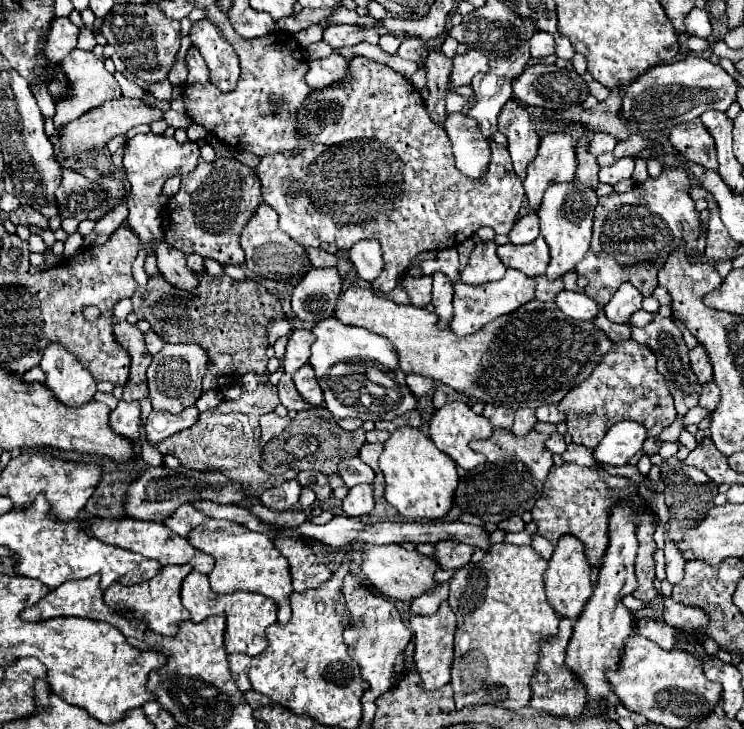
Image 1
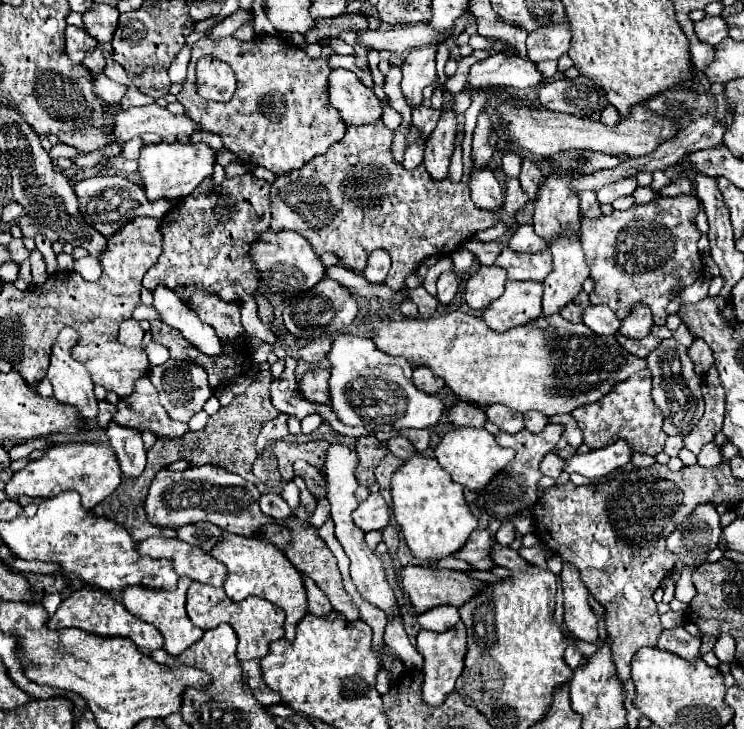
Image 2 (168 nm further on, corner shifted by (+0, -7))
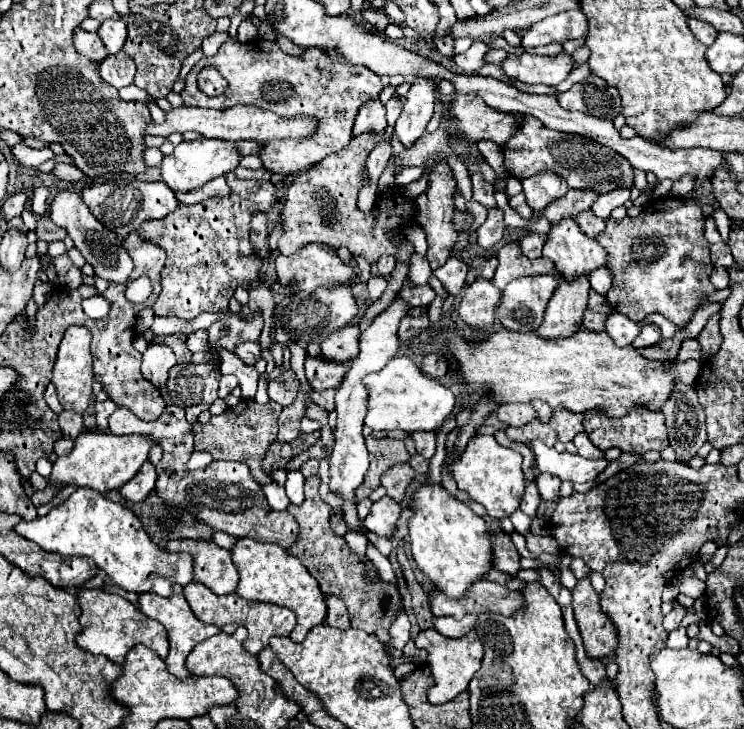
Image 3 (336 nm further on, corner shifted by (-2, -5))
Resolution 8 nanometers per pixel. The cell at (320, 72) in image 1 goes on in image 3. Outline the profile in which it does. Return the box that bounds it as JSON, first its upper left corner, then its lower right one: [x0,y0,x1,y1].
[352,100,386,136]

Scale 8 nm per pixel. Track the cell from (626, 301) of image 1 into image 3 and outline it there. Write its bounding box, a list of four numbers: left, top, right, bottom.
[634,326,662,348]

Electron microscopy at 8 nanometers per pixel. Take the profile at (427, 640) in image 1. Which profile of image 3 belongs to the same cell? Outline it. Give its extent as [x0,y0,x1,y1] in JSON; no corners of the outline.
[416,630,484,704]

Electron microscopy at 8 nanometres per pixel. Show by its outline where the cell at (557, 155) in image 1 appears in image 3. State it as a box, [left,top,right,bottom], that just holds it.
[542,218,608,282]

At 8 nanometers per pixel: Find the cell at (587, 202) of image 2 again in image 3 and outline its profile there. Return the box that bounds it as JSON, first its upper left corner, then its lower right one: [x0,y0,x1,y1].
[576,210,606,238]

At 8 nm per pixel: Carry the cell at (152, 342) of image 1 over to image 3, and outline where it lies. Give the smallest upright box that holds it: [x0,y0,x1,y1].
[142,344,176,388]

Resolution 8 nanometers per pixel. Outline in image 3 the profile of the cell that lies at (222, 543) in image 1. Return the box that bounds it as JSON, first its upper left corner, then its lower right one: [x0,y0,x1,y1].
[232,538,326,642]

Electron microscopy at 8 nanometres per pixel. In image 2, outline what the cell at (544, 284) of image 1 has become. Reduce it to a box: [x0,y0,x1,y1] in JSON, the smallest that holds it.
[560,304,582,322]

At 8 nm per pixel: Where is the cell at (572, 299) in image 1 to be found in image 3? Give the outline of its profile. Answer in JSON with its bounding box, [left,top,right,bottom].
[606,312,640,346]

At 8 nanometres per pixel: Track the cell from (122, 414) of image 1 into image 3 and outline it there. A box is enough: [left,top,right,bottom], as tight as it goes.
[118,460,156,502]

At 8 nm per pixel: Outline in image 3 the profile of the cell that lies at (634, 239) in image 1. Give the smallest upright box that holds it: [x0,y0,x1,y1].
[596,198,716,326]

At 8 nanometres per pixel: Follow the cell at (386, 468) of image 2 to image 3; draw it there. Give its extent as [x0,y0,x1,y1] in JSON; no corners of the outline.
[382,464,416,502]

